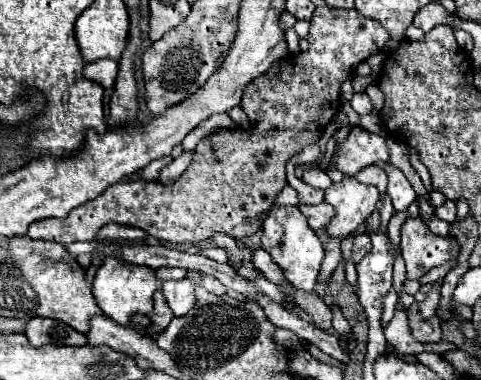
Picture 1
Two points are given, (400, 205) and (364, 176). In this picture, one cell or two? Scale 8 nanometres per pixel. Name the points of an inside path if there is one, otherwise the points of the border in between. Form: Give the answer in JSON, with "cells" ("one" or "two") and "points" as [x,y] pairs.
{"cells":"two","points":[[377,164],[377,166],[379,168],[382,168],[386,172],[386,175],[388,176],[386,193]]}

